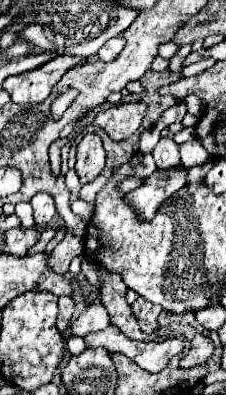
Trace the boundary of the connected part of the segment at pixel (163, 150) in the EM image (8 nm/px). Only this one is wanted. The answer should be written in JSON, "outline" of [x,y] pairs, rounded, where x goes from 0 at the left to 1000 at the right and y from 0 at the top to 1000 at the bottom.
{"outline":[[[757,344],[712,349],[668,390],[677,390],[686,415],[695,415],[704,430],[765,425],[765,420],[792,415],[792,375],[783,375],[783,365],[774,365],[774,354]]]}

